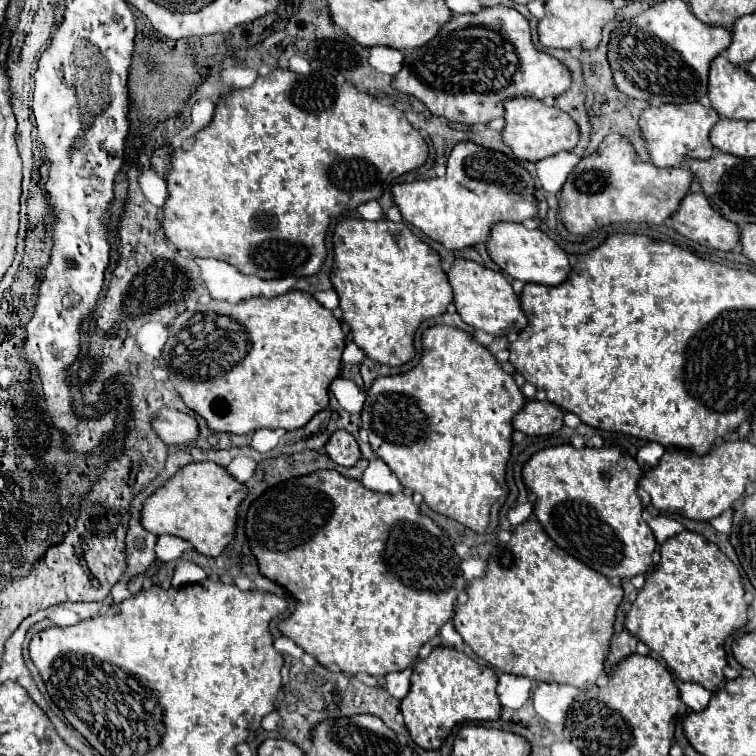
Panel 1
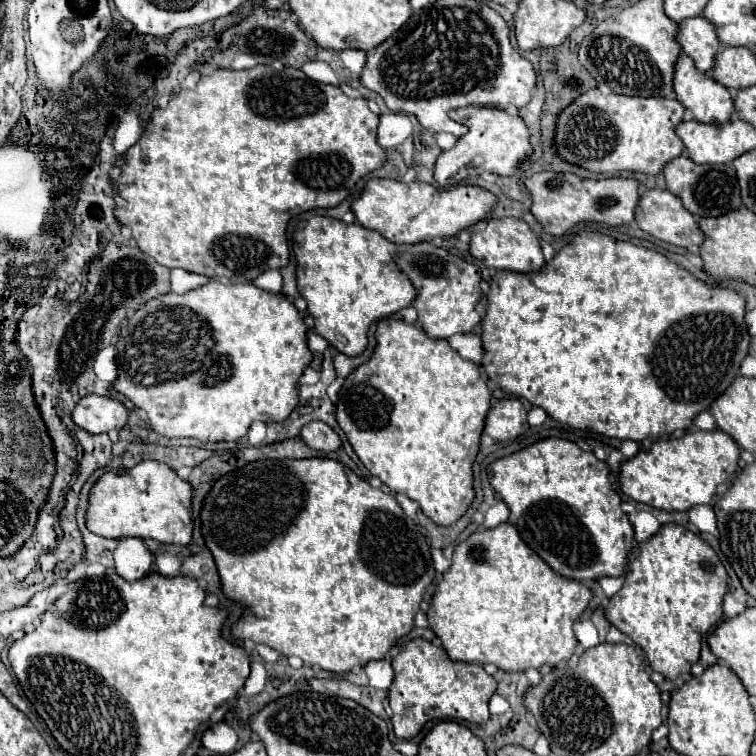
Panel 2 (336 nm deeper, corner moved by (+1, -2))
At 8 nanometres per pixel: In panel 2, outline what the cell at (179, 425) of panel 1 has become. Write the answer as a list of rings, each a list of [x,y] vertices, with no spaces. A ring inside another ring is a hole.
[[[86,395],[72,411],[74,423],[96,435],[124,429],[128,425],[128,417],[130,413],[120,401],[100,395]]]

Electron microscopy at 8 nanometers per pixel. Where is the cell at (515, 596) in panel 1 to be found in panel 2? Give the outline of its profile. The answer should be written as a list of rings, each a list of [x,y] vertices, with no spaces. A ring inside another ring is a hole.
[[[500,523],[494,529],[472,533],[466,541],[456,545],[452,567],[438,583],[432,605],[428,609],[430,629],[440,637],[450,659],[468,663],[494,663],[502,671],[526,671],[556,667],[574,655],[578,639],[574,635],[574,623],[580,619],[592,591],[576,581],[554,573],[554,569],[542,561],[518,535],[512,523]]]

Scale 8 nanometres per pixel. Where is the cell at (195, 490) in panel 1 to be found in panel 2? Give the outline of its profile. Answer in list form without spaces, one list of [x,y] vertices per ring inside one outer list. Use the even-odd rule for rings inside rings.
[[[148,459],[124,473],[108,471],[98,479],[90,491],[88,529],[112,539],[140,537],[156,539],[160,543],[188,545],[194,531],[192,499],[194,489],[186,479],[178,477],[170,465]]]

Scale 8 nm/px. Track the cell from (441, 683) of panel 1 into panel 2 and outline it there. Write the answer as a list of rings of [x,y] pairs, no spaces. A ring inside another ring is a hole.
[[[412,639],[392,659],[392,667],[396,677],[388,689],[388,701],[394,711],[392,727],[396,737],[412,739],[432,719],[464,719],[470,723],[490,719],[488,701],[496,691],[496,679],[482,665],[452,661],[442,647],[426,639]]]

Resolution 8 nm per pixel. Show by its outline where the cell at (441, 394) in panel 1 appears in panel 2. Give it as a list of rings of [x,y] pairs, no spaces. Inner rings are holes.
[[[382,319],[378,321],[378,329],[376,329],[376,339],[378,339],[378,347],[374,349],[374,355],[368,363],[360,365],[352,375],[346,377],[342,389],[340,389],[340,399],[336,405],[336,419],[338,425],[342,427],[342,431],[346,433],[350,445],[354,447],[358,459],[364,463],[364,467],[382,479],[384,485],[388,485],[394,493],[402,493],[408,499],[416,501],[422,509],[422,513],[426,517],[430,517],[434,523],[438,525],[454,525],[464,513],[466,509],[472,505],[474,501],[474,473],[472,473],[472,465],[474,459],[478,455],[480,449],[480,437],[484,433],[484,423],[486,423],[486,415],[492,409],[492,393],[486,385],[486,381],[480,377],[480,367],[468,359],[462,359],[448,343],[448,339],[432,339],[428,337],[420,325],[414,323],[406,323],[402,319]]]

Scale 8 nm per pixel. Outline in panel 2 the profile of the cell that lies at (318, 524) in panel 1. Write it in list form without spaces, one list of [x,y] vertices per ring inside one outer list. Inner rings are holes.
[[[328,457],[316,459],[286,459],[286,461],[254,461],[246,467],[232,471],[216,481],[212,491],[204,499],[202,507],[202,533],[208,549],[212,551],[218,573],[222,579],[222,591],[246,607],[252,609],[252,617],[244,615],[238,623],[232,625],[232,635],[236,639],[250,639],[254,643],[264,643],[278,653],[290,657],[298,655],[308,665],[320,665],[332,673],[348,673],[354,667],[366,665],[368,661],[378,661],[388,655],[388,651],[396,645],[396,641],[408,635],[414,627],[414,615],[420,611],[426,589],[432,585],[436,577],[436,569],[430,555],[430,543],[422,535],[420,527],[408,517],[398,505],[396,497],[384,493],[382,489],[374,489],[368,481],[360,479],[350,467],[340,461]]]

